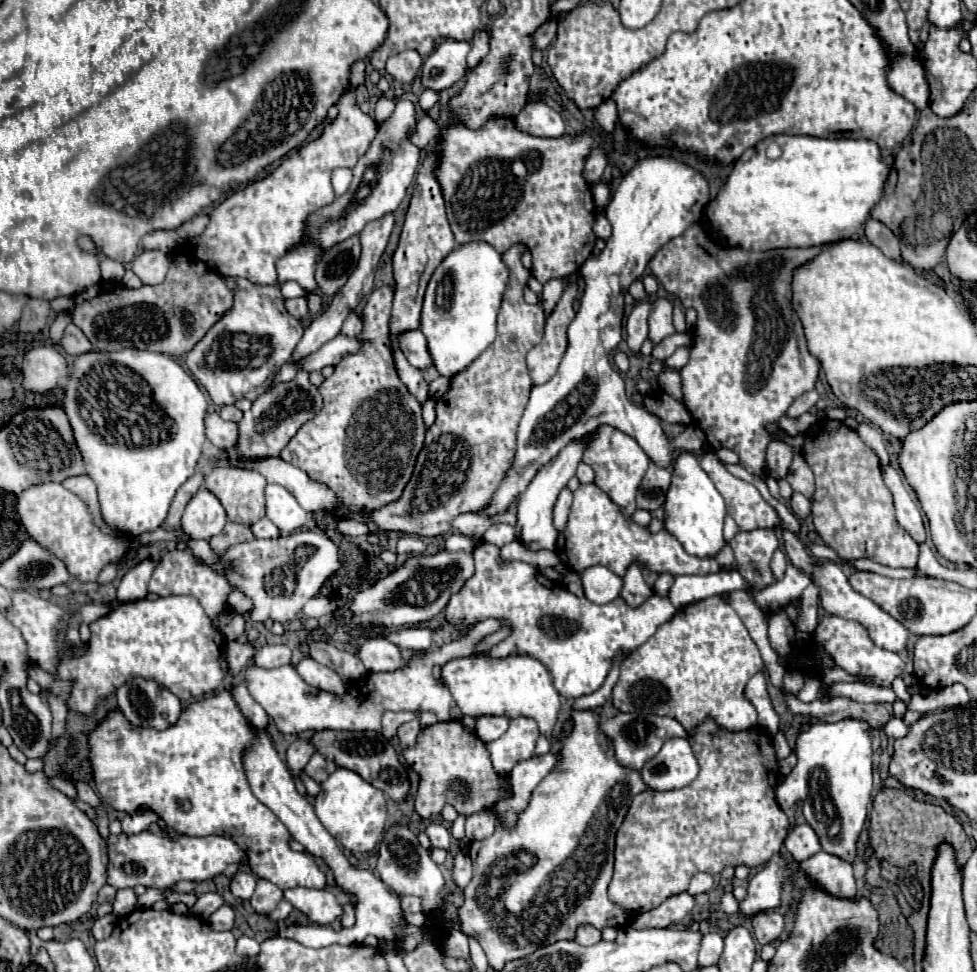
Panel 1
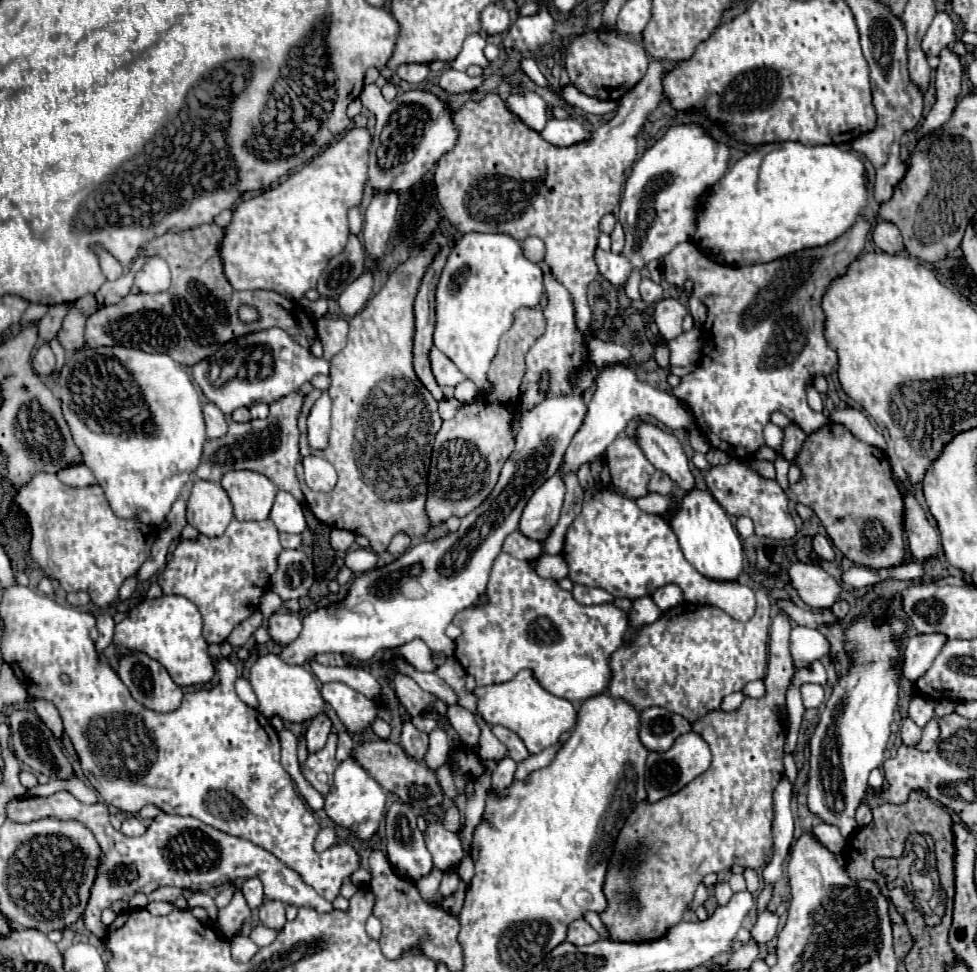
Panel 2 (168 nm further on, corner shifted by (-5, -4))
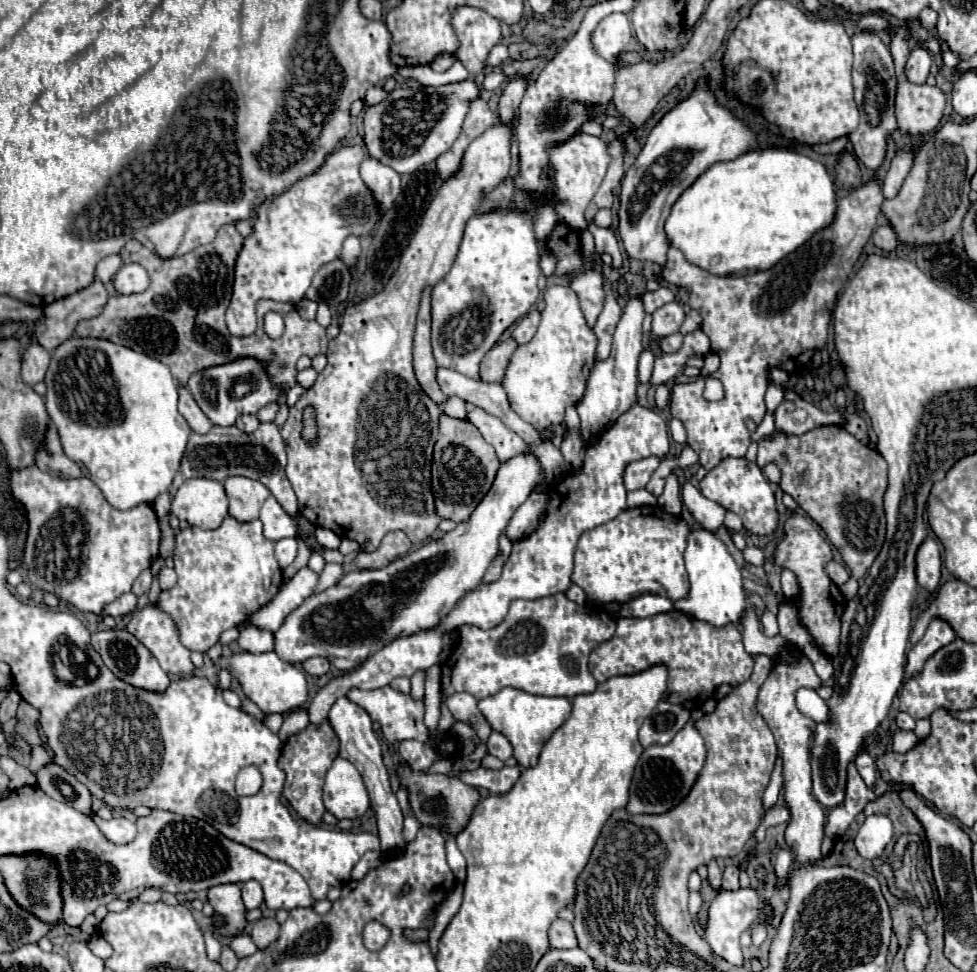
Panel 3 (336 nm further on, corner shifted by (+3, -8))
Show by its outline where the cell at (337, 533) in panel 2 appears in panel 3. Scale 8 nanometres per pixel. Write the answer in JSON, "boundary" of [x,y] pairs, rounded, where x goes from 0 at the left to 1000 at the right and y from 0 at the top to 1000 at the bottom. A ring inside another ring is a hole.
{"boundary":[[[329,542],[324,544],[322,552],[324,552],[327,561],[331,561],[333,565],[345,565],[345,563],[347,563],[347,559],[349,559],[347,550],[343,550],[341,546],[335,546],[335,544],[329,544]]]}

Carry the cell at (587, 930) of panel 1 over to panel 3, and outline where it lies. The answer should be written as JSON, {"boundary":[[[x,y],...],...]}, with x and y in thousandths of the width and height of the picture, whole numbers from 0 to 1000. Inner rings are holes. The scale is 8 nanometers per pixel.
{"boundary":[[[568,945],[568,950],[562,956],[562,970],[564,970],[564,976],[586,976],[586,974],[591,974],[591,964],[589,964],[586,952],[582,948]]]}

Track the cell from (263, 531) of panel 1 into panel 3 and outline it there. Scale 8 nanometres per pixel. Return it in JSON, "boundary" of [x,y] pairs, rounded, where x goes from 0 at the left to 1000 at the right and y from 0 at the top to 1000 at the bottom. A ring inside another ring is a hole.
{"boundary":[[[294,552],[281,559],[281,573],[288,581],[288,585],[292,585],[294,581],[300,579],[300,575],[304,573],[304,565],[306,565],[306,557],[304,552]]]}

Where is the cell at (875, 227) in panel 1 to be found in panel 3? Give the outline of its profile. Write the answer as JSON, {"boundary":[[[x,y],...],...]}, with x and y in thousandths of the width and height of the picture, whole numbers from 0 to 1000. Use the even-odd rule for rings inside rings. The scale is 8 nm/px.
{"boundary":[[[904,231],[904,234],[898,234],[896,238],[894,238],[894,250],[896,250],[896,254],[900,254],[900,256],[904,256],[904,258],[916,258],[916,254],[918,254],[918,246],[916,246],[916,240],[914,240],[914,236],[910,234],[910,231]]]}

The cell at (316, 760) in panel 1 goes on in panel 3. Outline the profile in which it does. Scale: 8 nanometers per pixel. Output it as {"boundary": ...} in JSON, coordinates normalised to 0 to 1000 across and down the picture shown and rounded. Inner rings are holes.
{"boundary":[[[331,744],[331,748],[314,748],[310,754],[298,758],[286,779],[286,789],[292,793],[294,803],[290,818],[298,826],[298,830],[316,847],[327,847],[329,838],[333,836],[329,818],[331,818],[331,803],[333,795],[339,789],[341,781],[345,779],[347,773],[347,760],[337,744]]]}

